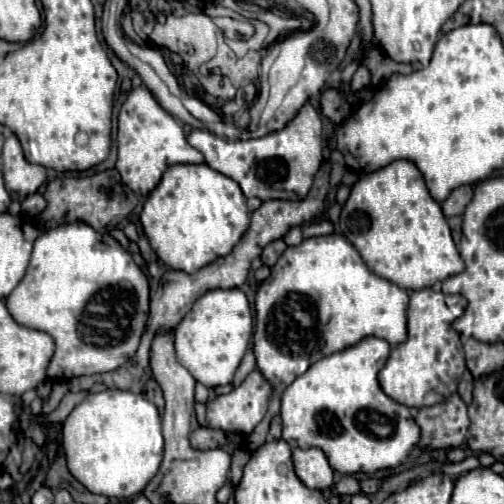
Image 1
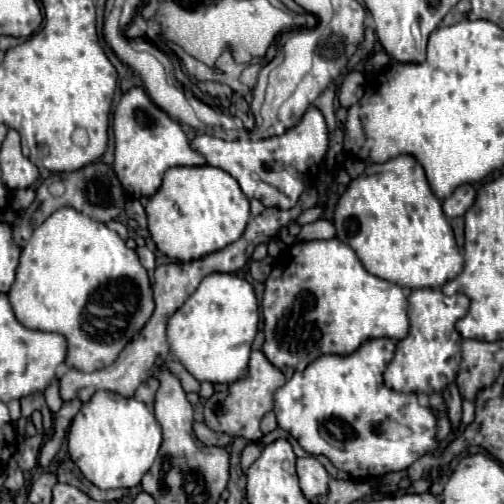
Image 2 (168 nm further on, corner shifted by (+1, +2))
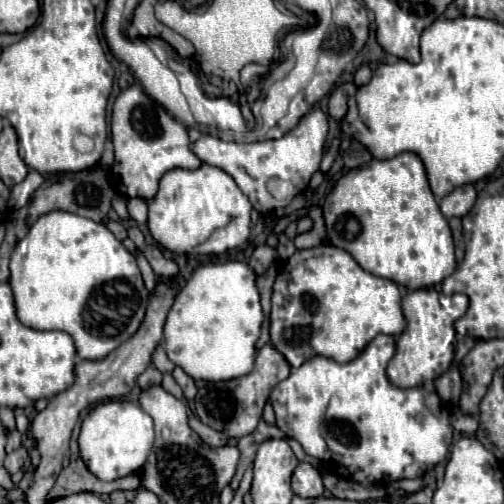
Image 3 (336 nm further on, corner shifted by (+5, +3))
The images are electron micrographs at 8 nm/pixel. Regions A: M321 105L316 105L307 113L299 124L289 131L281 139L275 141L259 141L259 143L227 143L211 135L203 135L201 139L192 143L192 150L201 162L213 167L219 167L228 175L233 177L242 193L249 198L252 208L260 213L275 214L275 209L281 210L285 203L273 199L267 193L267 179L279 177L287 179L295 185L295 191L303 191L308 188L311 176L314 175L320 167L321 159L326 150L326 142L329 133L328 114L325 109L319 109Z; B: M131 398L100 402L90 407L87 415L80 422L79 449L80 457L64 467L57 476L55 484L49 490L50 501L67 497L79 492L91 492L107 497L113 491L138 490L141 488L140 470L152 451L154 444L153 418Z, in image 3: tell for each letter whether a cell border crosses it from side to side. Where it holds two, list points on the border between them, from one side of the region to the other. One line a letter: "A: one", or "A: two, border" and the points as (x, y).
A: one
B: two, border (81, 457), (86, 466), (103, 480), (112, 480), (130, 472), (138, 473)

